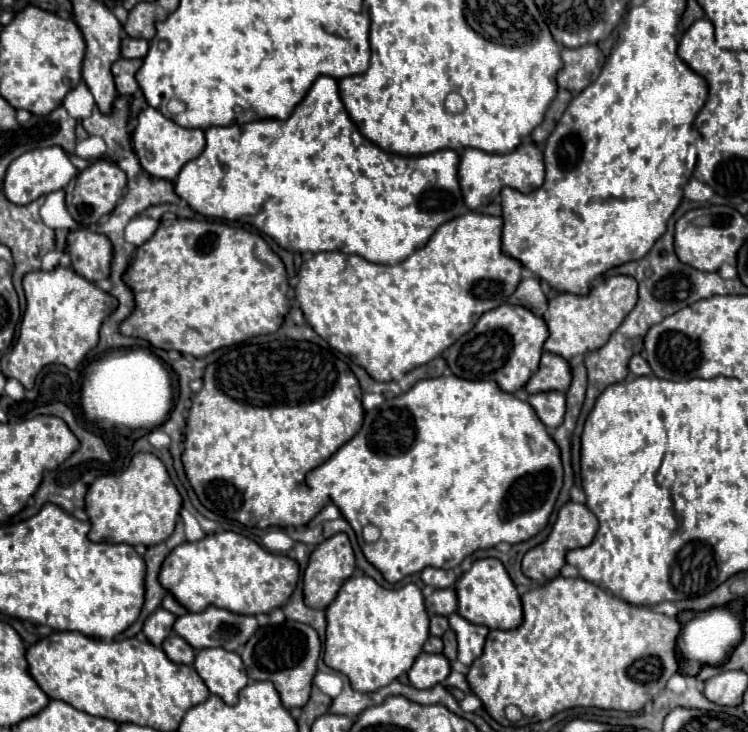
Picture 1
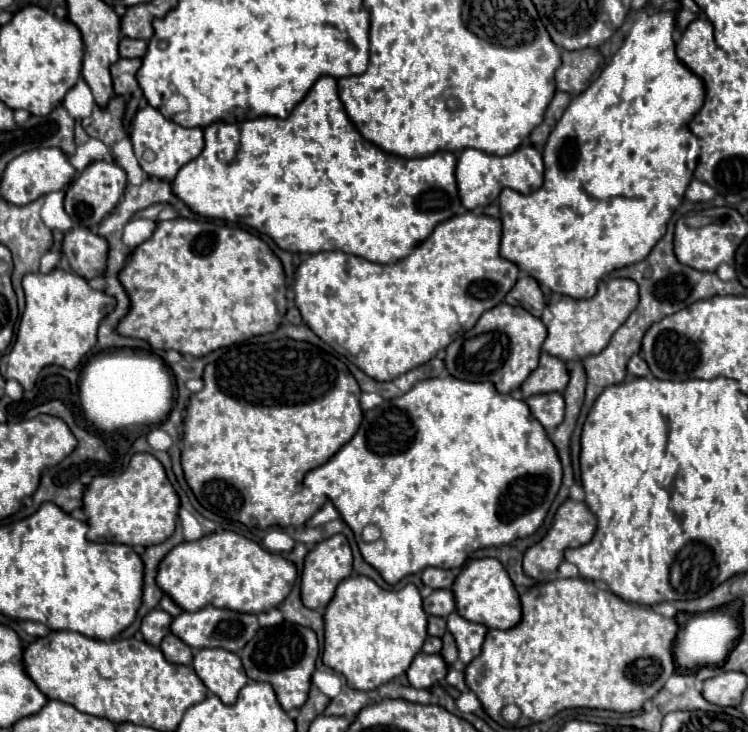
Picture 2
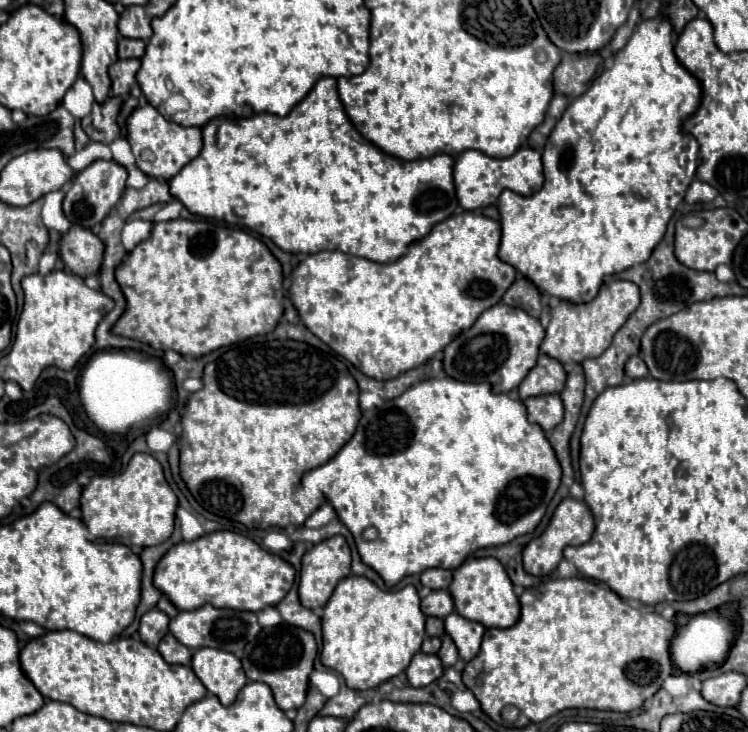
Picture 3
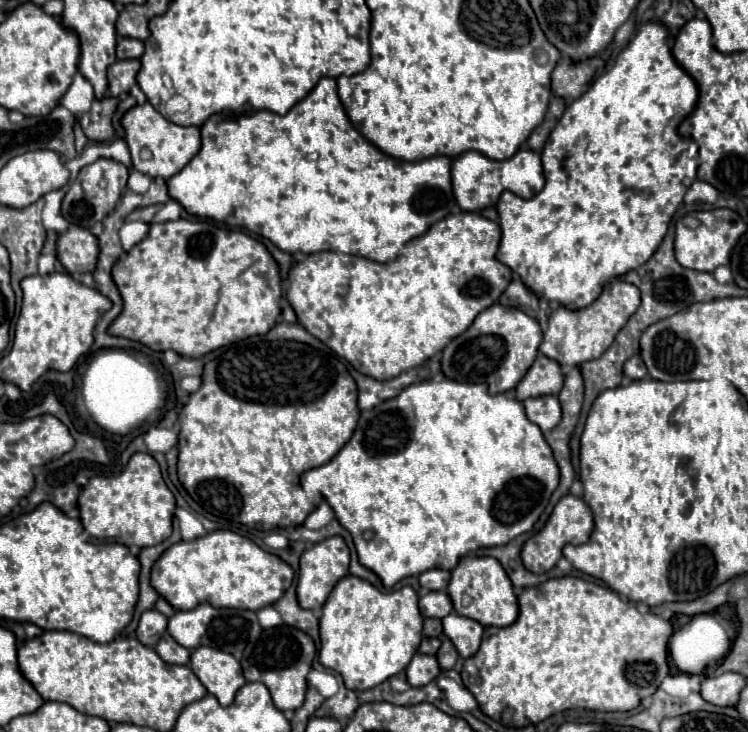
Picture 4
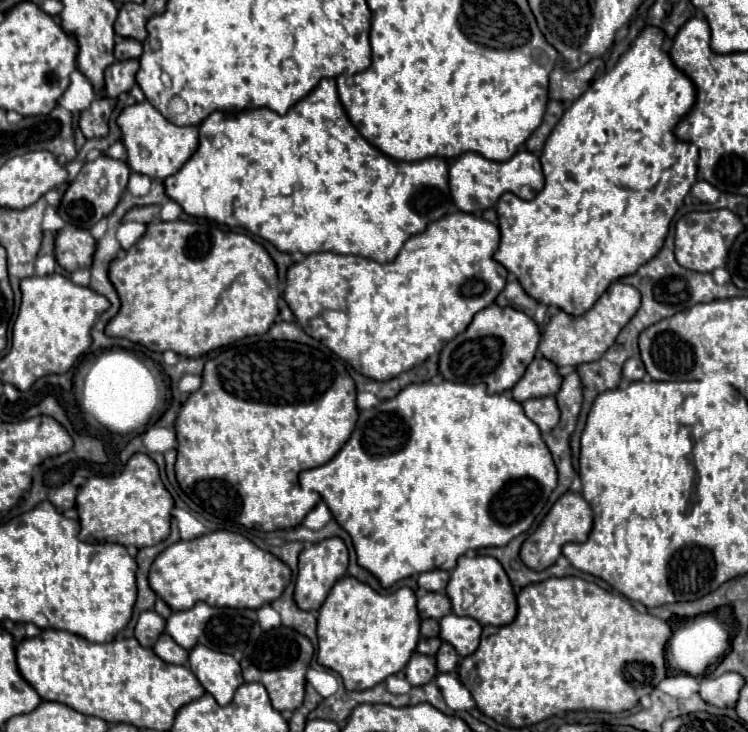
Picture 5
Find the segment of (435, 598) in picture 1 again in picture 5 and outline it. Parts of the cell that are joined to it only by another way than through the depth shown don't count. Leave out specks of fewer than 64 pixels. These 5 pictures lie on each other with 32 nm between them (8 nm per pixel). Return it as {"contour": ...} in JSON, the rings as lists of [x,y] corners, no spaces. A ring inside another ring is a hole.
{"contour":[[[426,592],[424,596],[418,598],[418,612],[420,618],[440,620],[452,612],[452,604],[444,592]]]}

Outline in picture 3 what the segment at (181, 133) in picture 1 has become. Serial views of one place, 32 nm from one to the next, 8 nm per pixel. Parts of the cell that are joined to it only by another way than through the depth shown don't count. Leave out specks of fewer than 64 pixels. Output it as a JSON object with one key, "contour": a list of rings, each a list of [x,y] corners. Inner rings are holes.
{"contour":[[[150,104],[136,108],[134,114],[128,118],[128,140],[136,156],[138,168],[152,178],[164,178],[164,180],[172,180],[182,170],[182,166],[194,160],[202,150],[200,128],[184,128],[172,120],[166,120]]]}

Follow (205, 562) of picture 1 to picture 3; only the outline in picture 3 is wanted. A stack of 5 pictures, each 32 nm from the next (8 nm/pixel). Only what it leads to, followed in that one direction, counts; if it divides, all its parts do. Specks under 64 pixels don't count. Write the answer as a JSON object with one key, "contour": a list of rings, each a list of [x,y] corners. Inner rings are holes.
{"contour":[[[228,530],[172,546],[154,572],[154,586],[166,594],[178,610],[212,604],[214,608],[260,612],[276,606],[288,594],[294,580],[296,570],[282,556],[266,552],[254,540]]]}

